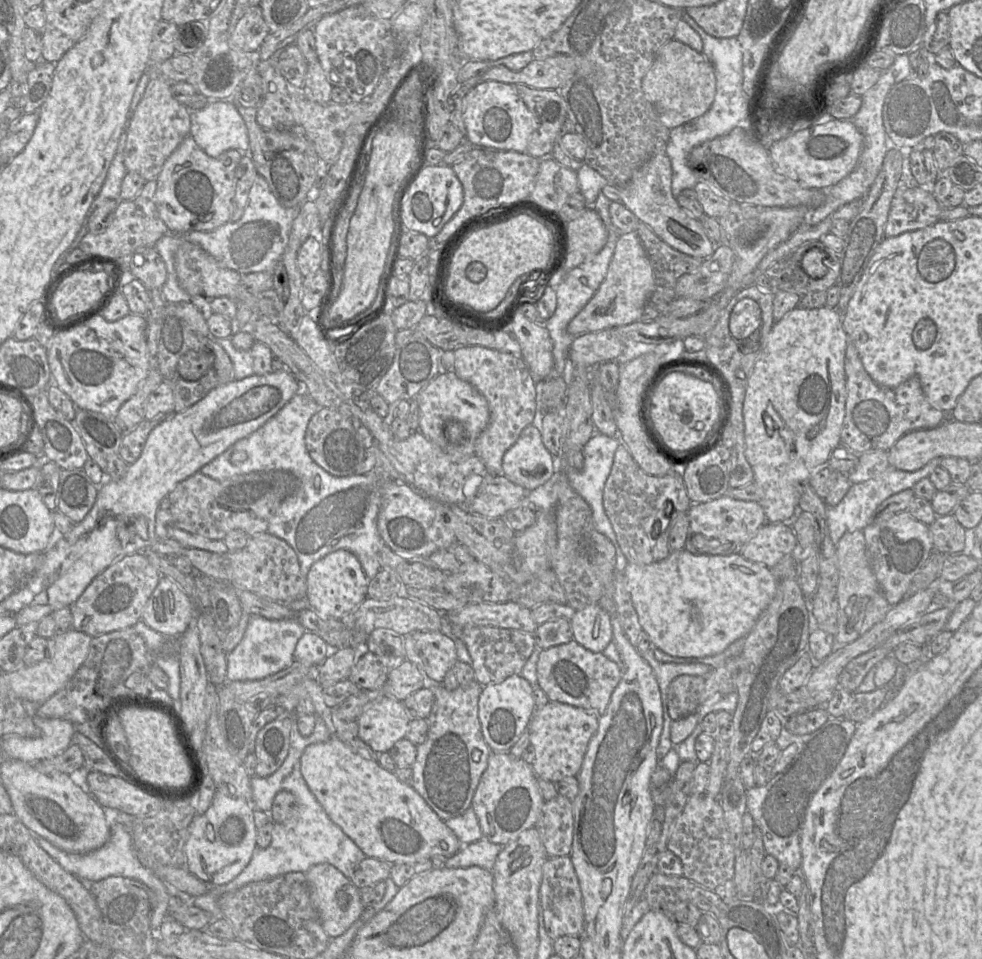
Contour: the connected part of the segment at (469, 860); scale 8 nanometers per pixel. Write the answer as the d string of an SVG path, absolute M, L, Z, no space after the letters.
M482 838L468 845L463 845L456 854L445 860L444 867L466 868L479 866L488 871L492 871L496 857L502 848L502 845Z

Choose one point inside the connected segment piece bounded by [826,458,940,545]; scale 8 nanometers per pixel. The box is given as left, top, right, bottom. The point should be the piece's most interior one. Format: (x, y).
(855, 511)

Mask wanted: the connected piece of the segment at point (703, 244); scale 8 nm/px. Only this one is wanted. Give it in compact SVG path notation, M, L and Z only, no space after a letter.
M659 153L639 167L626 186L619 187L621 203L673 249L694 258L707 259L715 251L715 244L707 237L699 220L679 206L671 184L670 159L666 153Z

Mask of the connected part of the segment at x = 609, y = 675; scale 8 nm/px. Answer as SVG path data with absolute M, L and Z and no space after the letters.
M574 639L542 650L537 662L538 684L550 701L581 707L597 715L605 712L622 674L619 666L602 652L592 652Z

